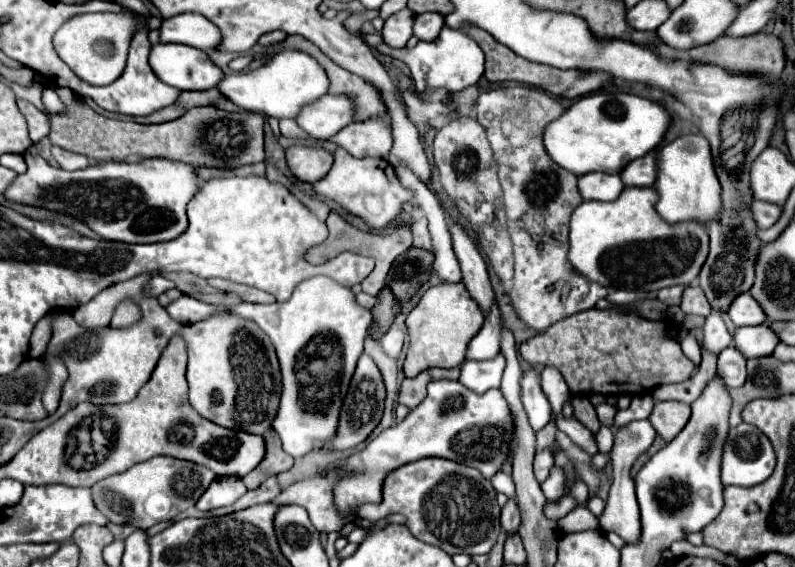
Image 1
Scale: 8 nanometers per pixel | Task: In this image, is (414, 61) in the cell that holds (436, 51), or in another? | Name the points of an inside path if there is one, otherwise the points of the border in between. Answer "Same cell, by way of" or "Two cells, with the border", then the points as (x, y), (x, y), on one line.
Same cell, by way of (414, 60)

